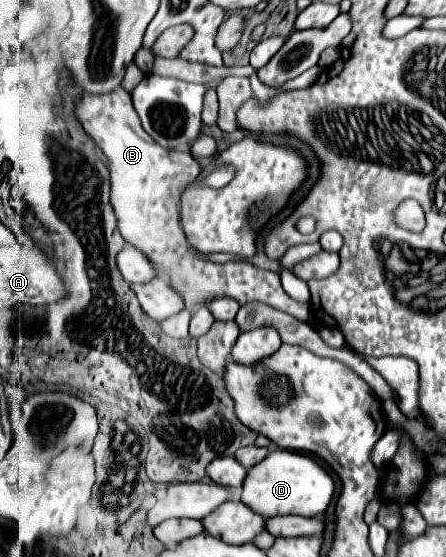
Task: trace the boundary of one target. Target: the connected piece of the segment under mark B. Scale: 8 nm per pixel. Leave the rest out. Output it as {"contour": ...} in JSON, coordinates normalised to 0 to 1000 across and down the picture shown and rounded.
{"contour":[[[265,154],[256,165],[242,165],[229,172],[224,169],[184,169],[166,190],[166,205],[170,205],[175,219],[184,223],[184,230],[193,233],[193,241],[215,255],[215,262],[233,273],[233,280],[242,287],[242,302],[247,302],[247,316],[251,316],[251,370],[265,388],[265,409],[269,409],[278,431],[287,431],[296,442],[318,449],[341,467],[345,481],[359,492],[372,492],[381,499],[386,517],[413,535],[413,546],[422,557],[444,557],[471,535],[516,531],[516,535],[534,539],[538,546],[574,539],[574,542],[605,546],[610,553],[632,557],[641,564],[655,564],[668,575],[682,575],[682,578],[691,575],[695,546],[677,546],[677,542],[664,542],[650,531],[641,531],[641,524],[628,513],[623,492],[583,485],[556,470],[507,470],[507,474],[457,470],[457,467],[448,467],[444,452],[430,442],[422,442],[417,424],[404,406],[404,391],[399,391],[399,363],[404,363],[408,334],[439,323],[444,312],[453,309],[453,298],[426,273],[372,269],[350,251],[341,251],[341,244],[332,244],[332,237],[323,237],[314,212],[296,190],[291,165],[283,165],[274,154]]]}

